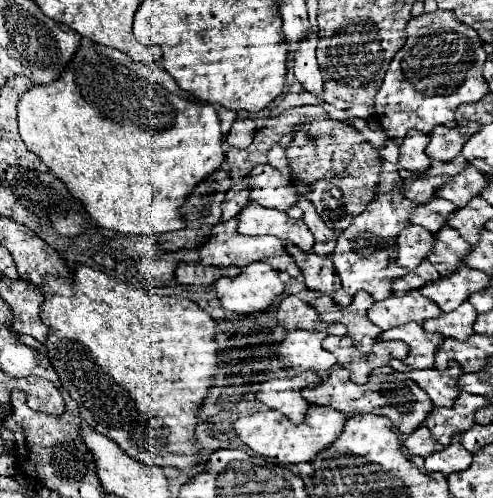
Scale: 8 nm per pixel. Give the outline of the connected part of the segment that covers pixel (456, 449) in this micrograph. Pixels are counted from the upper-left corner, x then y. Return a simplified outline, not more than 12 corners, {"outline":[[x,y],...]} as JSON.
{"outline":[[454,435],[448,447],[424,459],[426,471],[450,475],[472,463]]}

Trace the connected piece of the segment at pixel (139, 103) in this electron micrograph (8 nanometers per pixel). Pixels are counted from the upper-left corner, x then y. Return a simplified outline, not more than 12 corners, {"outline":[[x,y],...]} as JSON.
{"outline":[[82,39],[18,99],[30,151],[121,235],[182,229],[220,119]]}

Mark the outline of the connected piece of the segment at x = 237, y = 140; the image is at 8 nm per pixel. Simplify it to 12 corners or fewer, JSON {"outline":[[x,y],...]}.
{"outline":[[236,119],[226,143],[246,149],[256,133],[252,119]]}

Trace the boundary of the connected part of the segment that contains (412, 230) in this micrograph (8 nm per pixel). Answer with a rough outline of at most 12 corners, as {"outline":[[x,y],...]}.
{"outline":[[406,227],[396,239],[396,265],[414,269],[432,249],[434,235]]}

